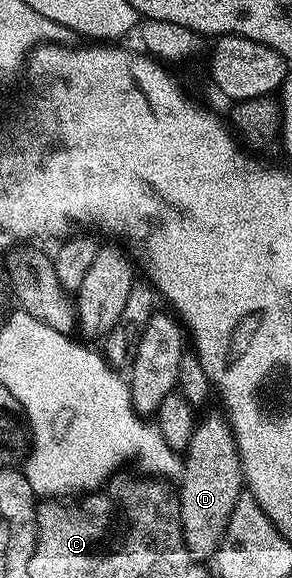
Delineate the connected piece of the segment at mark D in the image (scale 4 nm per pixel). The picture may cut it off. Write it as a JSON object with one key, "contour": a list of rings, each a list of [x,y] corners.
{"contour":[[[209,414],[198,421],[193,428],[193,435],[189,441],[189,449],[184,451],[185,471],[181,474],[179,497],[181,500],[181,531],[185,546],[198,560],[209,560],[216,555],[221,547],[227,524],[231,520],[231,512],[243,492],[243,475],[241,473],[241,457],[237,451],[237,437],[228,417]]]}

